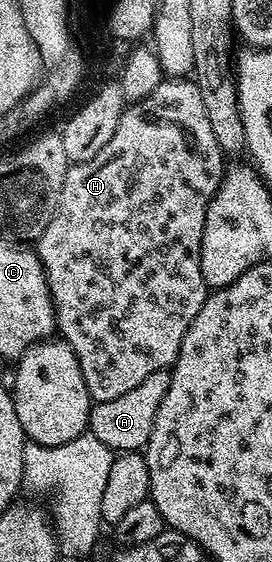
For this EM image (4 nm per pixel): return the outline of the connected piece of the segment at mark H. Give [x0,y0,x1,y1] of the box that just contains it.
[34,78,226,402]

